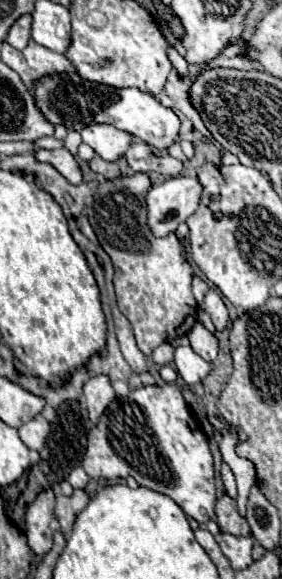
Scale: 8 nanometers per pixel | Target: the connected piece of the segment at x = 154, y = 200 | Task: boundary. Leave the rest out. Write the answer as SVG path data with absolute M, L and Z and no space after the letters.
M195 176L167 178L151 186L147 194L147 222L153 236L163 238L175 232L175 228L197 210L201 190Z

